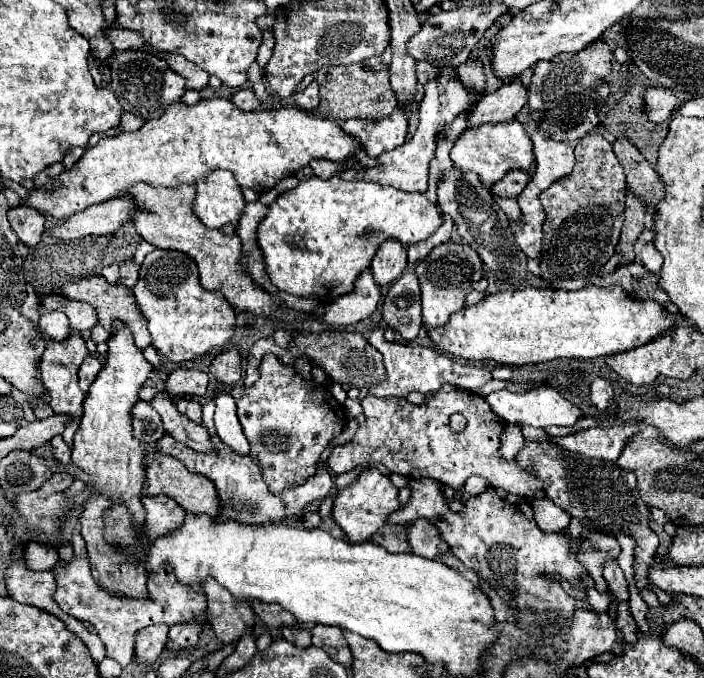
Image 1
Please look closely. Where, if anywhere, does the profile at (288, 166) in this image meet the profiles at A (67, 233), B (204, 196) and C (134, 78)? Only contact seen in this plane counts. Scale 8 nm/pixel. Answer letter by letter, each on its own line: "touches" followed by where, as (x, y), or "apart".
A: touches (93, 205)
B: touches (224, 169)
C: touches (163, 113)

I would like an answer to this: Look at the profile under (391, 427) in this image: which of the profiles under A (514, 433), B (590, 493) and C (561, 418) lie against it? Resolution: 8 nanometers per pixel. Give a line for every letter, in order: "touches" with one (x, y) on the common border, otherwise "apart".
A: touches (500, 446)
B: touches (541, 482)
C: touches (493, 411)

